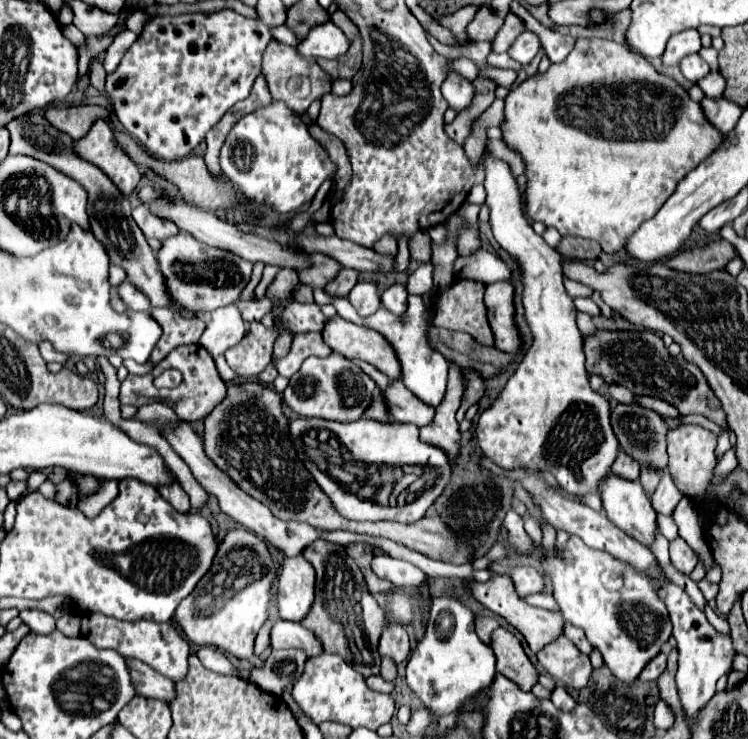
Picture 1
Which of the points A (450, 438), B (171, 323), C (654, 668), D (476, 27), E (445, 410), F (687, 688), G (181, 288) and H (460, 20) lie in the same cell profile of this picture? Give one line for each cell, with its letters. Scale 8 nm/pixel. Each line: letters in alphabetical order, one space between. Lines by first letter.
A E
B
C
D
F
G
H

